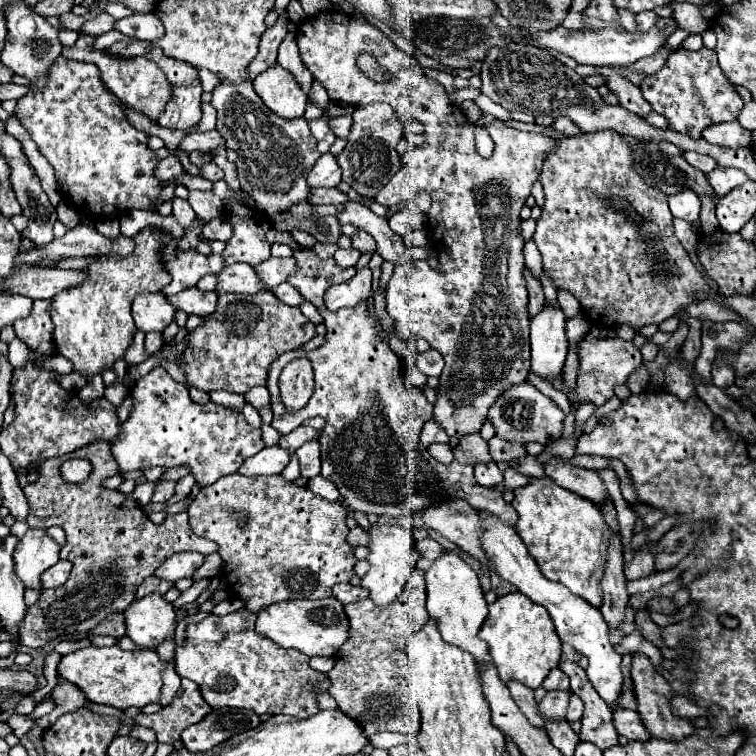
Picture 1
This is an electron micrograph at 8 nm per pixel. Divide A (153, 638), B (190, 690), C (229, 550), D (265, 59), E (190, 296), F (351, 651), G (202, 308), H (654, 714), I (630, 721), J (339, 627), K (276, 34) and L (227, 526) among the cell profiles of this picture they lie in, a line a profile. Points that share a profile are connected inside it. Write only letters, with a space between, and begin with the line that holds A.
A
B
C L
D K
E G
F
H
I
J

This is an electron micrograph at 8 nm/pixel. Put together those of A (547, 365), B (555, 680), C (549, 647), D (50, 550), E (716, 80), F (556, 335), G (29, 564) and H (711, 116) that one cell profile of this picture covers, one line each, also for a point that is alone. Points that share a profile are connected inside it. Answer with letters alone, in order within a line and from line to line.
A F
B
C
D G
E H

